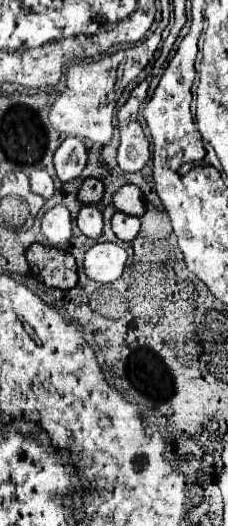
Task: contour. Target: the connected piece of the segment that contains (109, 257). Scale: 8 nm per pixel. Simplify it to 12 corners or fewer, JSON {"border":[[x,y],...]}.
{"border":[[97,243],[85,253],[85,273],[113,283],[123,275],[127,251]]}

